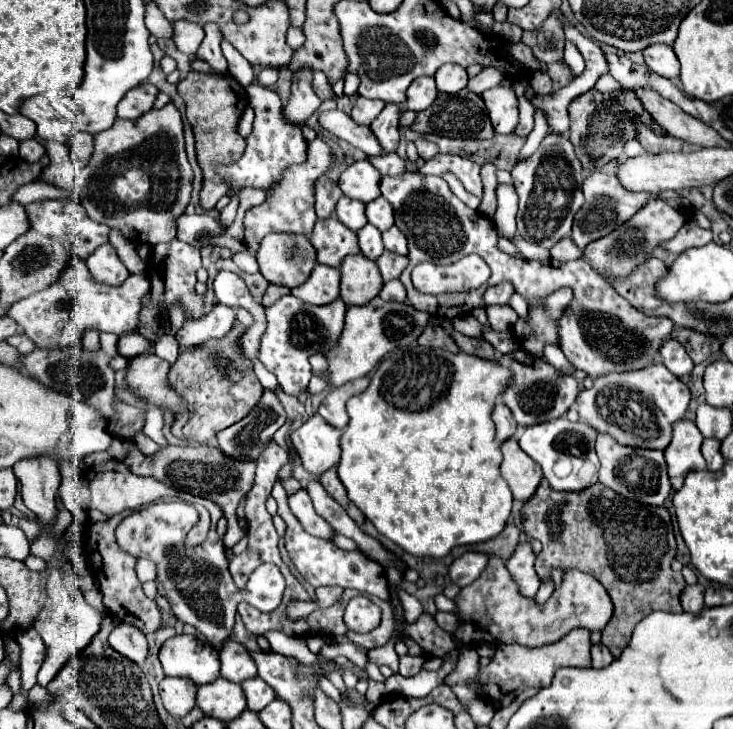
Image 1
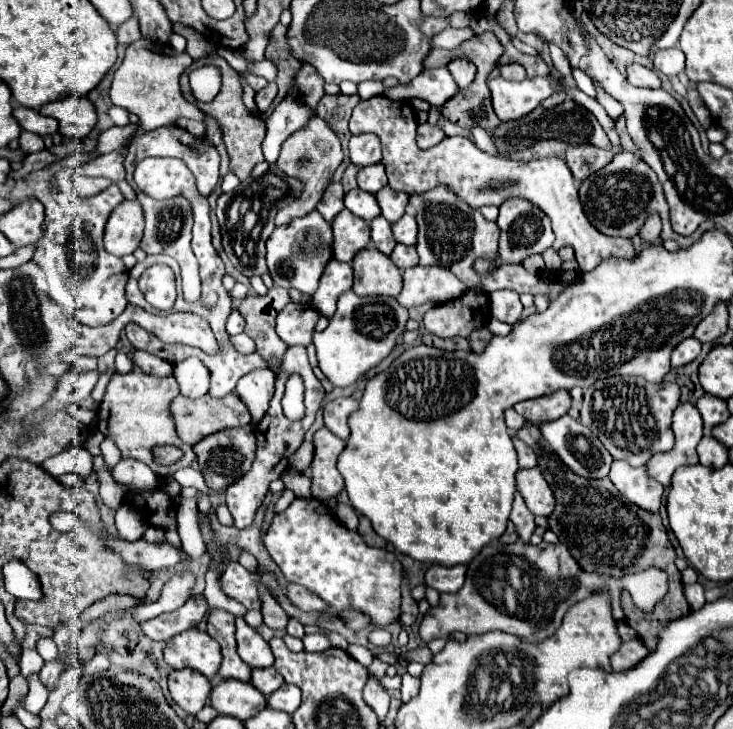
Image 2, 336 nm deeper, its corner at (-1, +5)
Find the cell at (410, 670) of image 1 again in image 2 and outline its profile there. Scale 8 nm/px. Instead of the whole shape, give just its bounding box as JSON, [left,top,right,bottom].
[401,673,419,703]

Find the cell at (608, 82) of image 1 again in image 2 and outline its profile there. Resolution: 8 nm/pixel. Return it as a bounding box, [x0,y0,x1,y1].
[627,65,661,89]

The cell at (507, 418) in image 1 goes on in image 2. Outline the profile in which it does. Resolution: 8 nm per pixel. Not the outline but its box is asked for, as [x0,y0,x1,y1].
[513,435,537,469]

